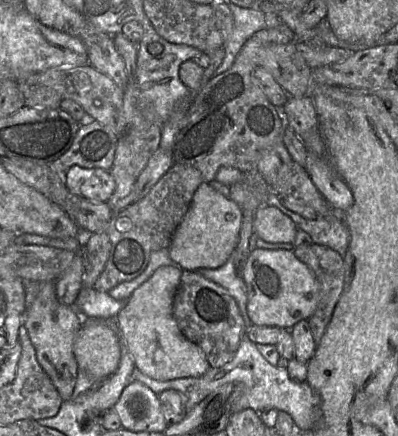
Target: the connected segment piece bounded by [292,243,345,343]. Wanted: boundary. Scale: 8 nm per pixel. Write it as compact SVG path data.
M316 243L294 245L294 255L313 272L318 282L318 303L308 319L316 343L332 318L344 288L344 259L335 250Z

